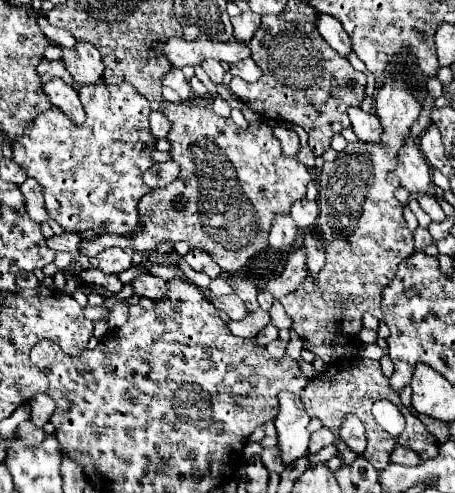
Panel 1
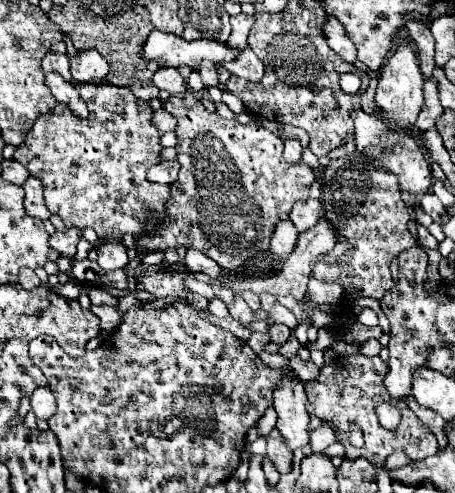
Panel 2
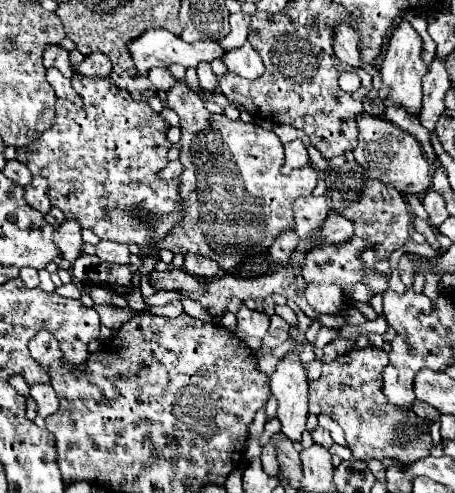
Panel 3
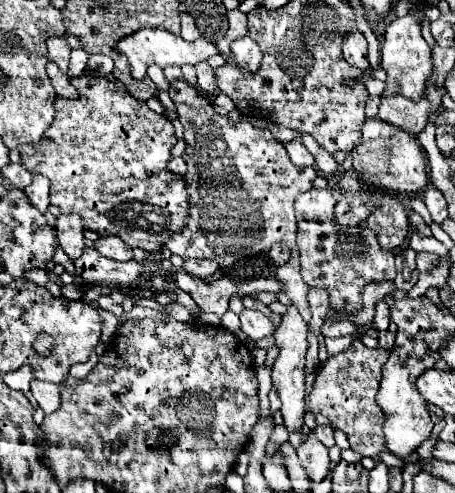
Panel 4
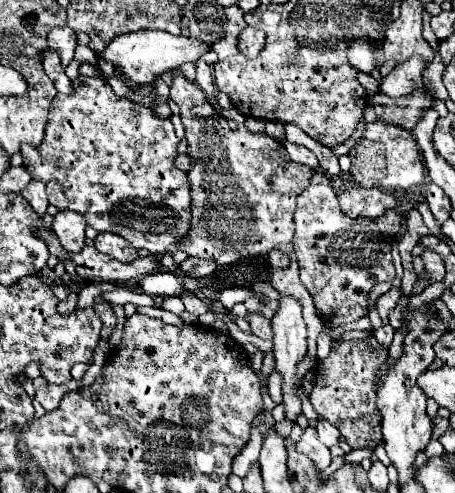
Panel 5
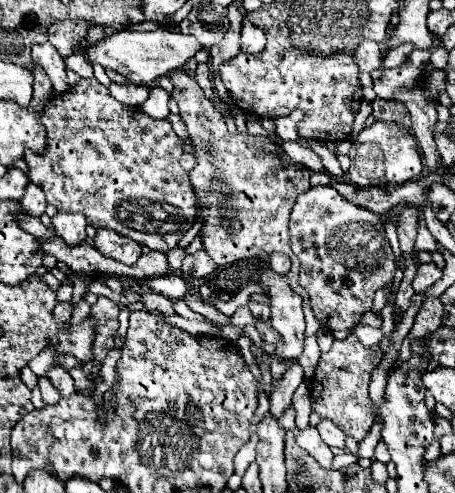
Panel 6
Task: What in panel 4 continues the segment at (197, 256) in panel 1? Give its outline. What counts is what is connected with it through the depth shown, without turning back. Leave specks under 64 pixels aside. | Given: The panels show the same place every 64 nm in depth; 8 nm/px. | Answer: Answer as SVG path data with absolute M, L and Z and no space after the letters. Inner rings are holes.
M184 260L184 266L182 266L188 274L192 276L198 276L198 278L210 278L214 276L214 272L218 270L218 264L214 260Z

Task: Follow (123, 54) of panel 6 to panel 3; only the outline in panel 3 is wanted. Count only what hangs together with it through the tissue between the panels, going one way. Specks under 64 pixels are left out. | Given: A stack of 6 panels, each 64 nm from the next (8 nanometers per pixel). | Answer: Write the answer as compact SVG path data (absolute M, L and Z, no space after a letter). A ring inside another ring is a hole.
M148 30L130 42L128 48L138 72L142 74L154 66L170 64L196 68L200 62L212 62L226 54L214 40L198 40L188 44L168 30Z

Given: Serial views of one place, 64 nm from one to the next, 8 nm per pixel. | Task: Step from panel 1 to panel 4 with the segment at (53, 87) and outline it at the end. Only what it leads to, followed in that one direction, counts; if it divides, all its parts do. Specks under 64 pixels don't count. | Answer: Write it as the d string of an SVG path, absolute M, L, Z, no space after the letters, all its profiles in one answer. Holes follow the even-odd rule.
M48 62L46 72L48 72L48 78L50 78L52 86L56 88L56 94L58 96L62 96L62 98L76 98L78 96L76 88L70 86L70 78L66 74L62 74L60 68L54 62Z

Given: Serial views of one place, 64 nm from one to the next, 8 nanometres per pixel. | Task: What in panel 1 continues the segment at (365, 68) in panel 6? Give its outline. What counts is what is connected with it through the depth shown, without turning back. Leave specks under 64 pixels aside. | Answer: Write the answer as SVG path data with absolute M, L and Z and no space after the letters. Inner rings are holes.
M316 12L316 30L320 32L320 36L342 56L348 56L352 52L348 34L344 32L342 24L332 18L332 16L324 16L320 12Z

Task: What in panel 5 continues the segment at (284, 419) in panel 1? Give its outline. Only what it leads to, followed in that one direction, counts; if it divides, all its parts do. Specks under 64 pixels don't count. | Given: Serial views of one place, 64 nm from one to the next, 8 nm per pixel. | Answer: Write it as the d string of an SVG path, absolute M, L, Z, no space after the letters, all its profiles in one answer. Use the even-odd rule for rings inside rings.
M282 296L280 300L280 310L272 318L272 328L274 328L274 356L276 356L276 372L282 376L282 398L284 398L284 414L286 420L296 424L296 418L300 416L300 398L296 396L302 382L298 380L296 374L296 364L304 360L308 344L306 344L306 324L302 320L302 306L296 298Z

